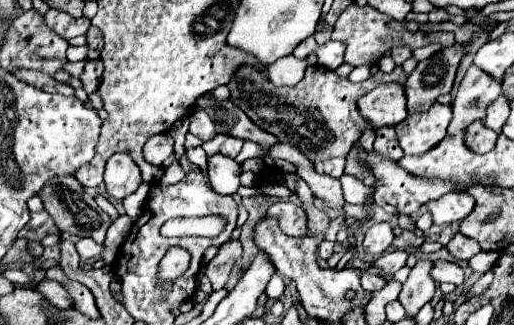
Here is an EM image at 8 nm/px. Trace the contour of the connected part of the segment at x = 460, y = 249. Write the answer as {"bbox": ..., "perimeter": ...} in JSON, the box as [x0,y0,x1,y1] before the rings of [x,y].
{"bbox":[448,234,482,260],"perimeter":[[[456,234],[450,242],[448,242],[448,252],[456,258],[456,260],[470,260],[472,256],[476,256],[478,252],[482,252],[482,248],[478,246],[478,242],[474,242],[472,238],[466,238],[462,234]]]}

